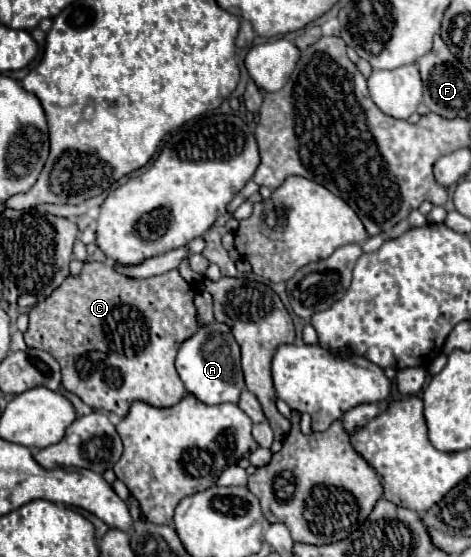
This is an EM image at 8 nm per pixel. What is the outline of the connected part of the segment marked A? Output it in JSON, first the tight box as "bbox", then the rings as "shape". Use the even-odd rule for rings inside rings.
{"bbox":[175,321,245,405],"shape":[[[219,321],[201,325],[195,335],[191,335],[187,341],[179,345],[175,365],[177,365],[177,373],[181,381],[185,383],[185,389],[193,393],[199,401],[207,405],[239,401],[239,393],[243,391],[245,381],[243,381],[243,371],[241,371],[239,345],[233,339],[229,325],[219,323]]]}

